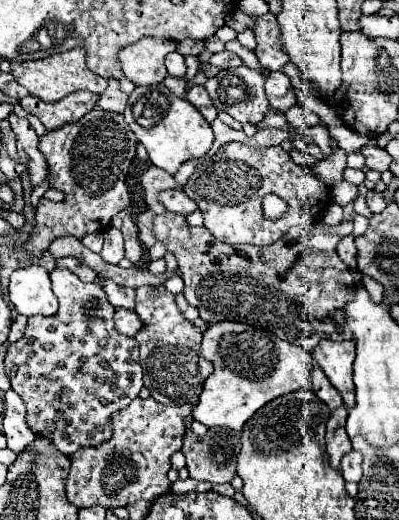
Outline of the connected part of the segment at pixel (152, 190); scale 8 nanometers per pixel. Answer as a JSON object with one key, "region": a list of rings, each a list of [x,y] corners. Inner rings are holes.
{"region":[[[148,167],[148,171],[140,177],[140,181],[142,181],[142,189],[144,189],[144,195],[146,195],[148,209],[154,211],[156,215],[162,213],[164,209],[156,199],[158,199],[158,193],[162,189],[174,189],[176,187],[172,175],[162,173],[162,169],[158,169],[158,167]]]}

